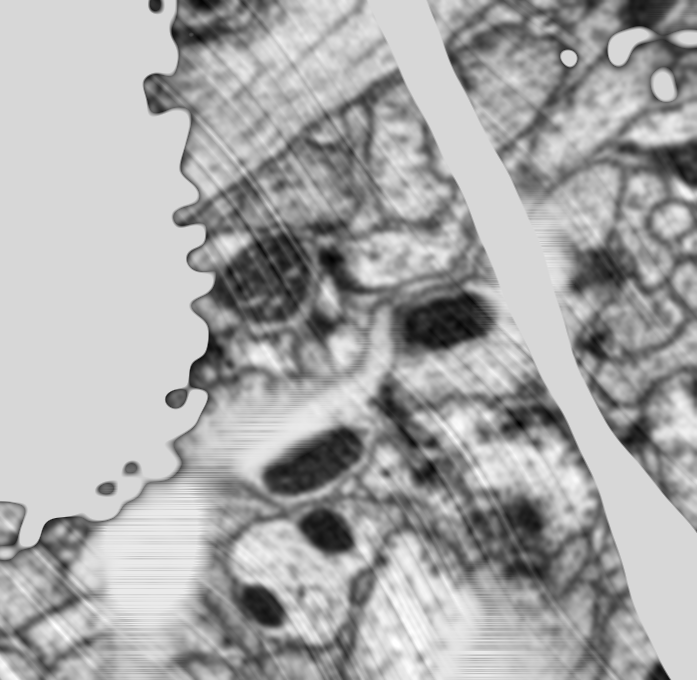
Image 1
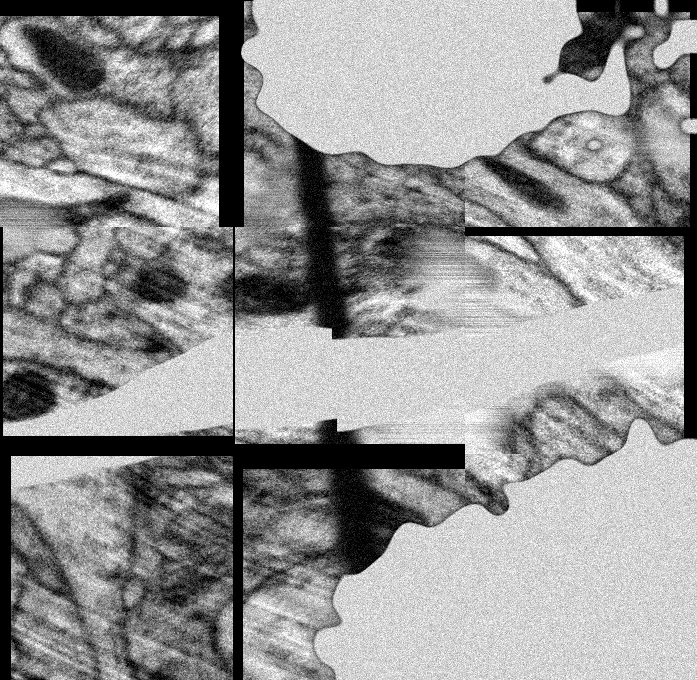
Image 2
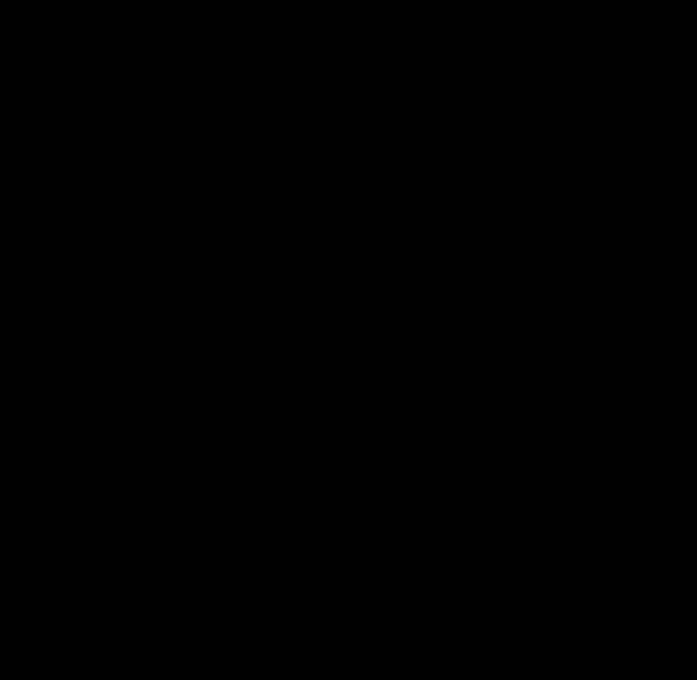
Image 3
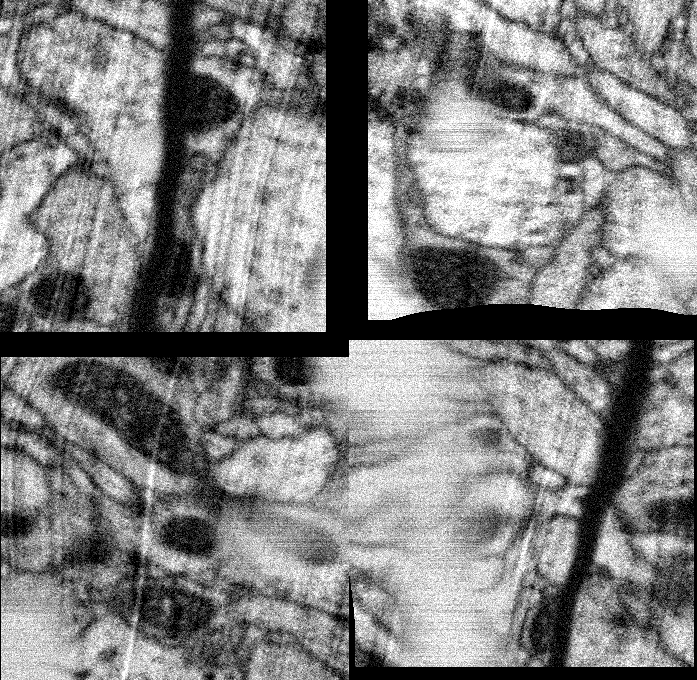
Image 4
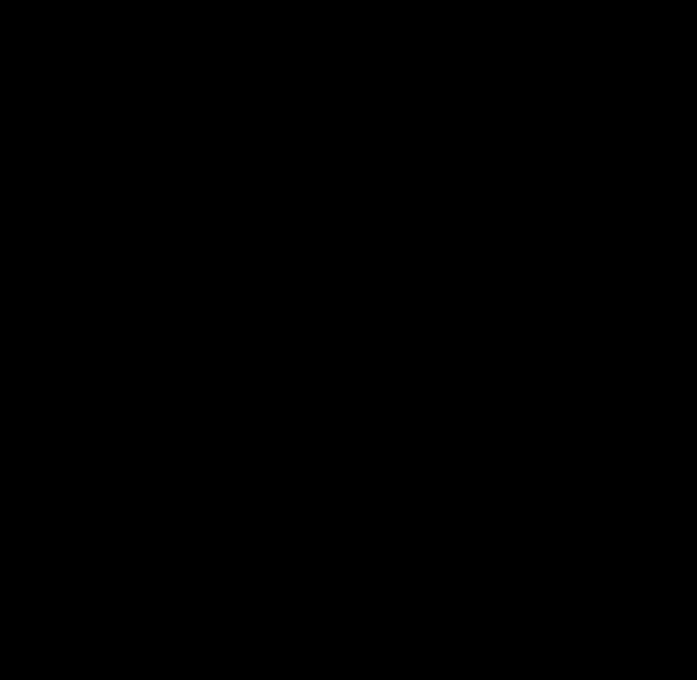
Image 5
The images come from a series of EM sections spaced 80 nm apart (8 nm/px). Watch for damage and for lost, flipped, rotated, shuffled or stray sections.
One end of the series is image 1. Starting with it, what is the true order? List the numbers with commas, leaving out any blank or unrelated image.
1, 2, 4

